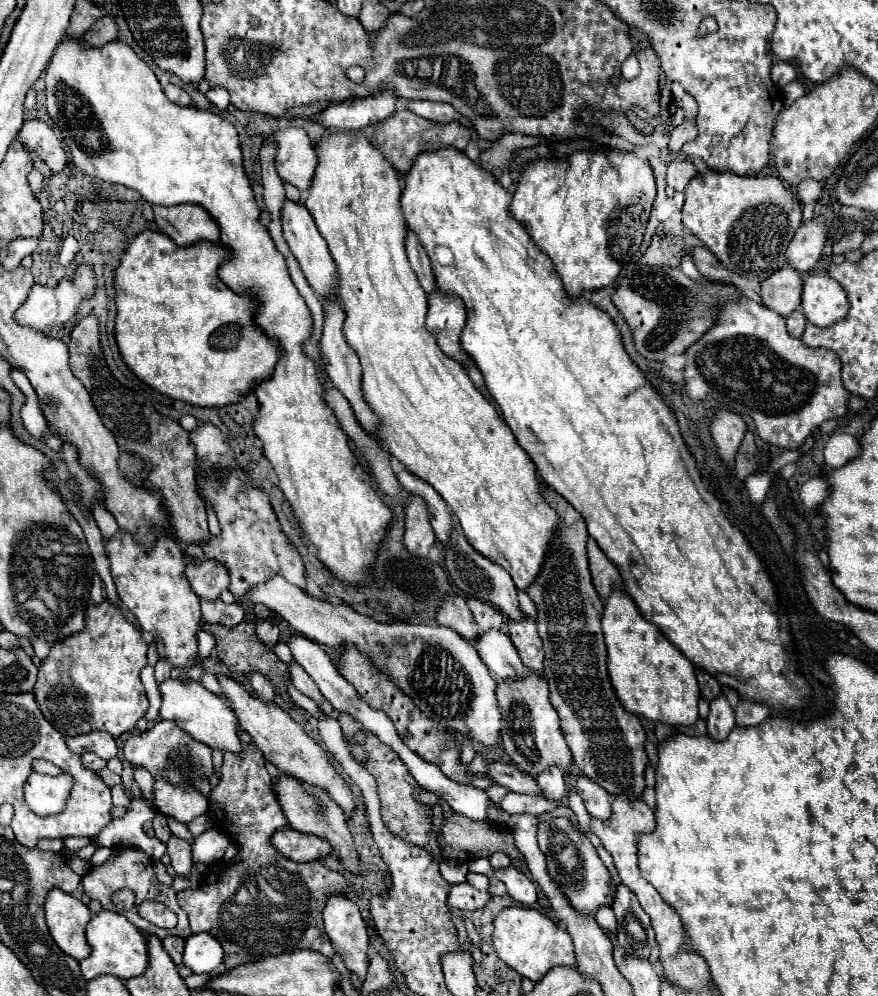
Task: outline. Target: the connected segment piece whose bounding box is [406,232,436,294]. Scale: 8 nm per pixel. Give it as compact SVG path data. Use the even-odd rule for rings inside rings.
M408 232L408 238L406 238L406 252L408 252L408 260L410 260L414 272L420 280L422 290L426 294L432 294L436 290L436 278L434 278L434 272L432 272L432 266L430 266L430 258L412 232Z

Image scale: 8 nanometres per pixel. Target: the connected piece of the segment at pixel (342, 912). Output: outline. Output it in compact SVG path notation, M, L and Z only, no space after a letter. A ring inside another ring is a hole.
M332 894L322 914L334 950L340 954L348 970L364 980L368 970L368 932L358 906L352 900L342 898L342 894Z

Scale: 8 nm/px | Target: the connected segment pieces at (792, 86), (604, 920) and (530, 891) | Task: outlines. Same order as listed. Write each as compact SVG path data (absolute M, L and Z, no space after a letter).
M794 80L794 82L786 84L786 86L782 86L782 94L784 94L784 106L790 106L790 104L792 104L796 98L800 98L804 92L806 92L806 90L804 90L802 82L798 82L798 80Z
M600 906L596 910L596 922L600 924L600 928L606 930L606 934L614 932L616 930L616 916L614 916L612 906Z
M508 866L508 868L502 868L494 874L498 880L502 880L508 888L508 894L524 904L524 906L530 906L536 902L536 886L532 884L530 878L526 878L520 870L516 870L514 866Z

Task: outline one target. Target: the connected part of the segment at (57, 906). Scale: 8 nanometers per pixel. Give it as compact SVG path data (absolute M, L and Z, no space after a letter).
M52 888L44 902L44 918L50 930L50 936L68 956L76 960L84 960L90 950L84 936L84 928L90 920L90 910L82 900L62 892L60 888Z

